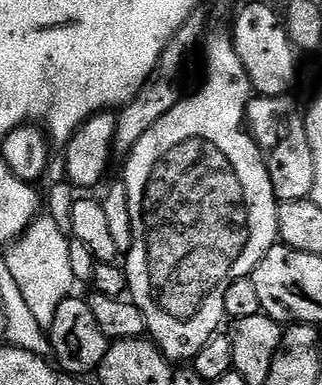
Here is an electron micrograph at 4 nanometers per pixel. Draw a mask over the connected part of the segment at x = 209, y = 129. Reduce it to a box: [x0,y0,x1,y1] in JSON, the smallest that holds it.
[124,32,279,363]

